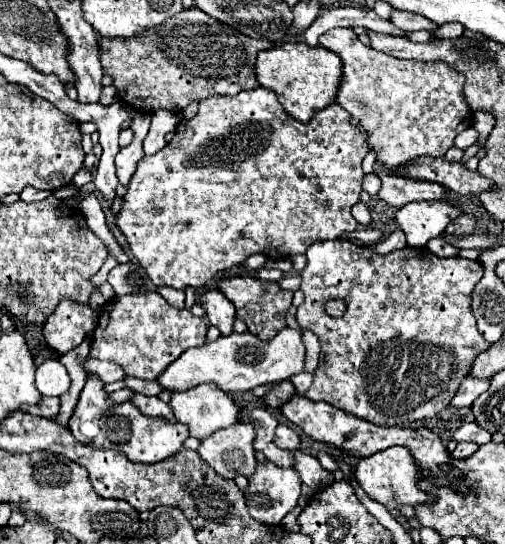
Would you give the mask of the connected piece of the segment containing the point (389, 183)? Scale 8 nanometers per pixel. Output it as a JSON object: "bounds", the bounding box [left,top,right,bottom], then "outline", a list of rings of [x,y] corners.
{"bounds":[379,171,447,207],"outline":[[[381,171],[381,189],[379,197],[393,207],[403,207],[411,201],[441,201],[447,199],[445,187],[431,181],[417,181],[401,175],[393,175],[389,171]]]}

